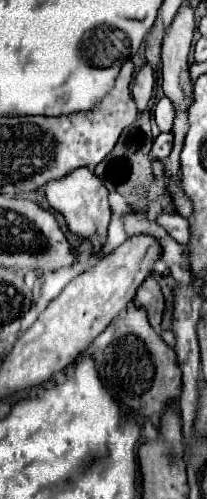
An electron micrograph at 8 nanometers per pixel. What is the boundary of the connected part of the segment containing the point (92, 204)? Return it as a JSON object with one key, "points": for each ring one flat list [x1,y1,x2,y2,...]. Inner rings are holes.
{"points":[[78,168,70,172,70,176,46,184,46,200,50,206,60,212,68,224,68,230,82,240,88,240,94,248,94,254,100,258,102,248,108,242,108,224,110,224,110,206,108,206,108,192,106,186,90,172,88,168],[102,230,102,232,98,232]]}

